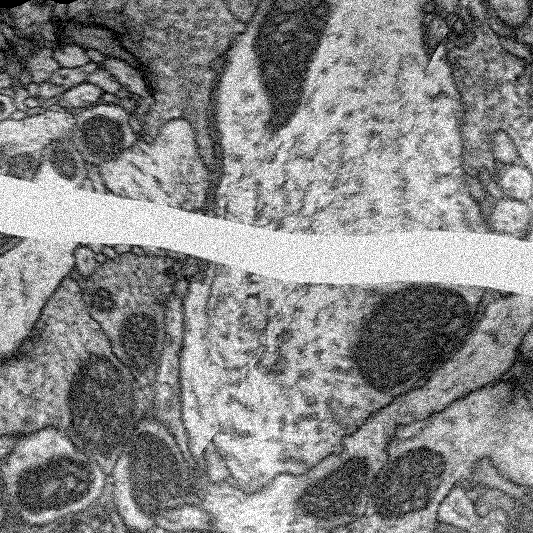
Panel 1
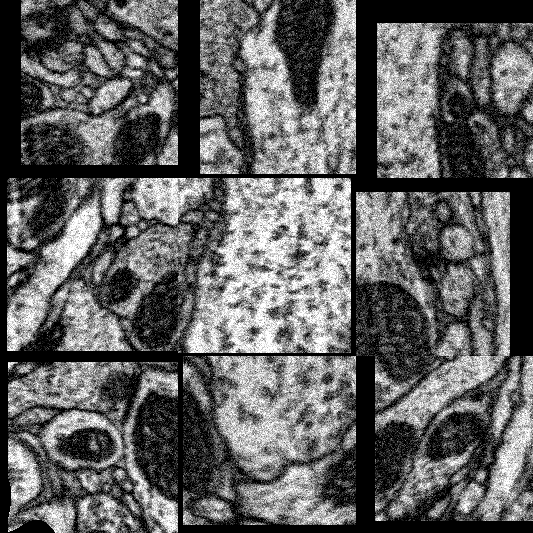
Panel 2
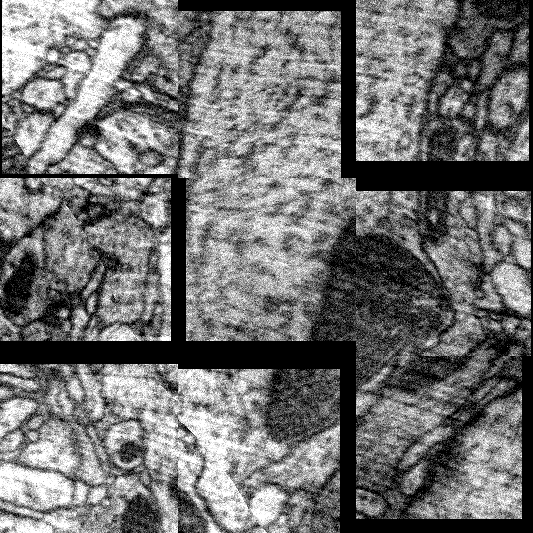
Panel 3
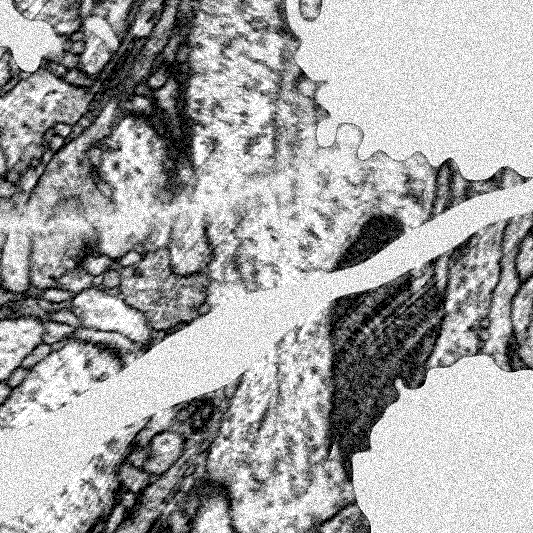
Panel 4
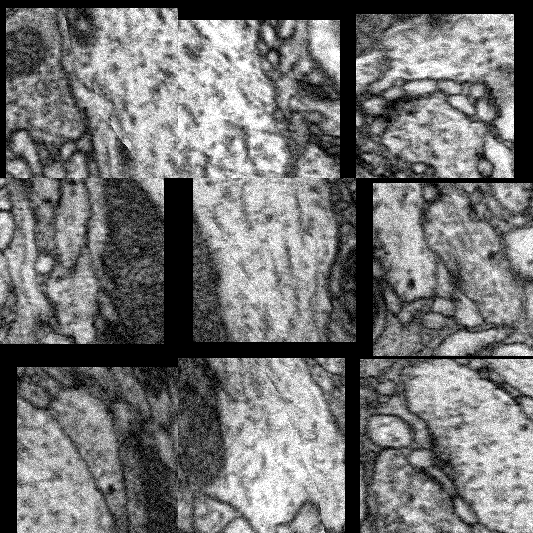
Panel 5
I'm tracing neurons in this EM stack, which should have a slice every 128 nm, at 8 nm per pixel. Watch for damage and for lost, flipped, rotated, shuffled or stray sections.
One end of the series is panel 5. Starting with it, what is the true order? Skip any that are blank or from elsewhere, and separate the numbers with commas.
5, 4, 3, 2, 1

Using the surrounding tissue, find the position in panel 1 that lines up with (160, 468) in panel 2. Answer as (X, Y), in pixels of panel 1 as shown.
(144, 503)

